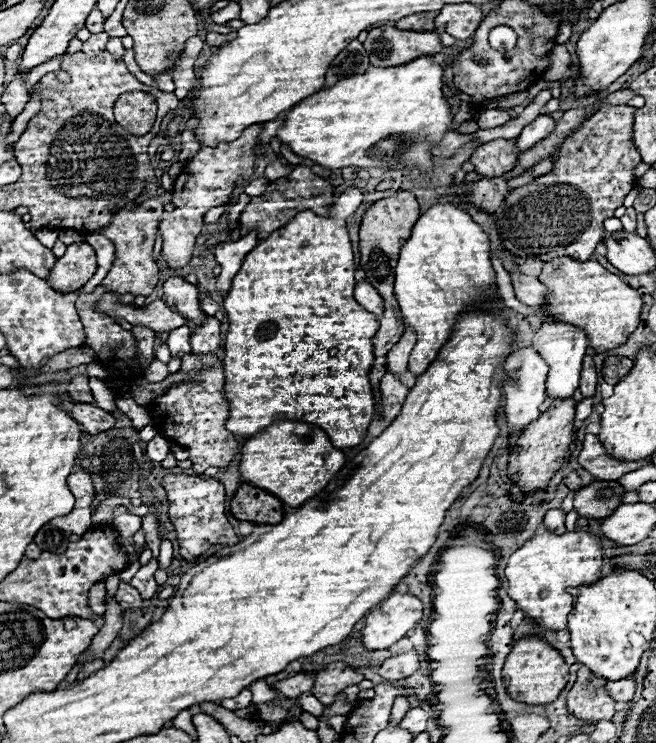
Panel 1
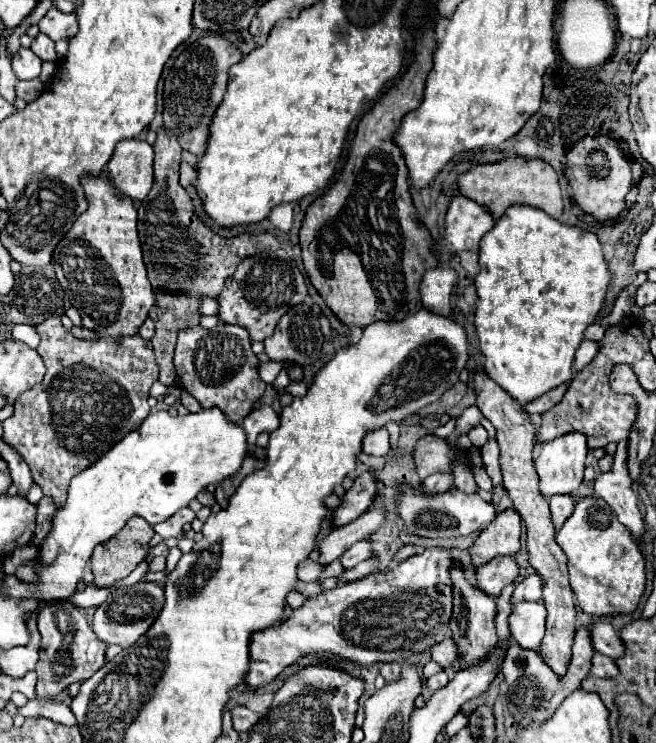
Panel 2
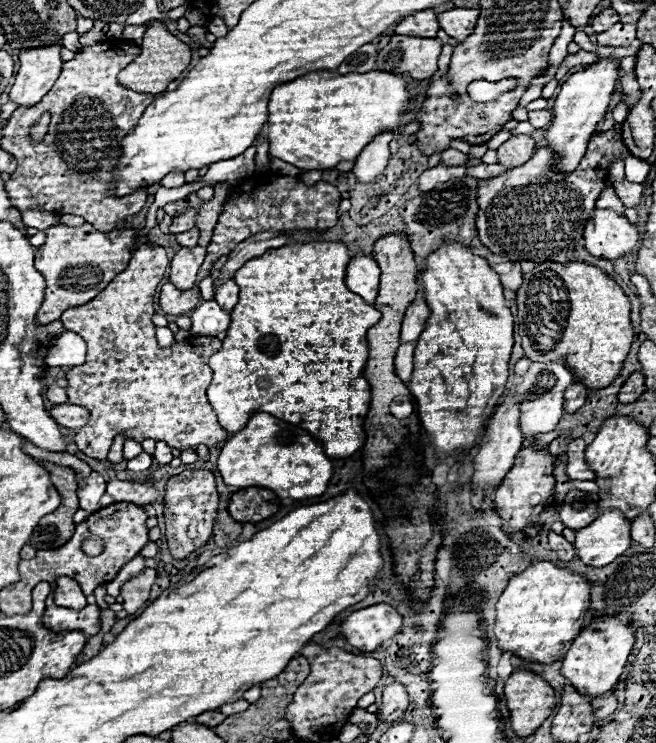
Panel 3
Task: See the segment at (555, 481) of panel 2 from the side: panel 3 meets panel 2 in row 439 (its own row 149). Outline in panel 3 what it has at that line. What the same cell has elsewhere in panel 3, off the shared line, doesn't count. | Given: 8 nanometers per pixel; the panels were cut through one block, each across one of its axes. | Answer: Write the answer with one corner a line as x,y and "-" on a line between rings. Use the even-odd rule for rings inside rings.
598,58
594,64
588,64
584,70
572,74
560,86
560,92
558,92
556,104
554,104
554,120
552,120
552,124
548,126
548,132
546,132
548,146
556,148
556,152
558,152
556,168
560,172
572,172
572,168
576,168
576,164
584,156
586,144
588,144
590,136
594,134
596,124
604,118
604,114
608,110
610,98
616,90
618,72
620,72
618,60

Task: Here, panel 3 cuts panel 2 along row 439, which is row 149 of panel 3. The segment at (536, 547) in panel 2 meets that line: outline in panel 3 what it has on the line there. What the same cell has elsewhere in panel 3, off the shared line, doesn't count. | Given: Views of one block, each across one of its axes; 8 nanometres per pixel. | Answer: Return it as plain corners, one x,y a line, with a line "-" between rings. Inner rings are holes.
512,136
508,142
504,142
496,154
498,154
498,164
502,164
504,168
516,168
520,164
524,164
532,154
534,154
536,146
534,140
530,136

